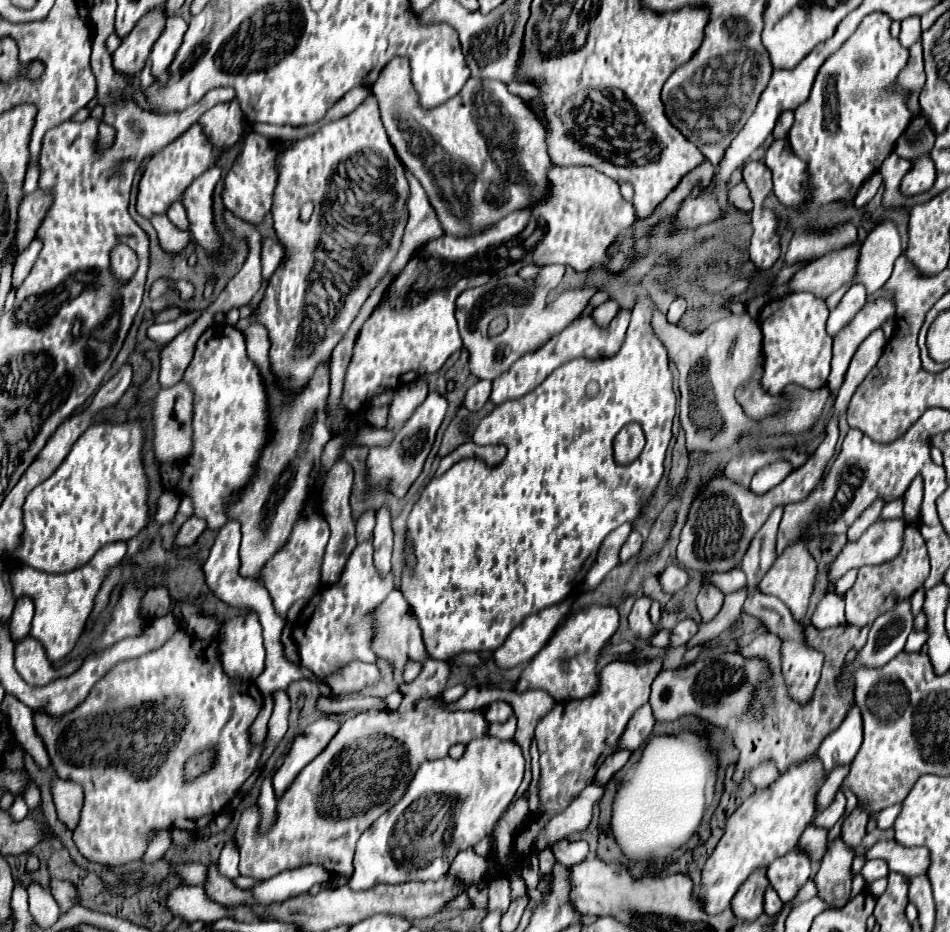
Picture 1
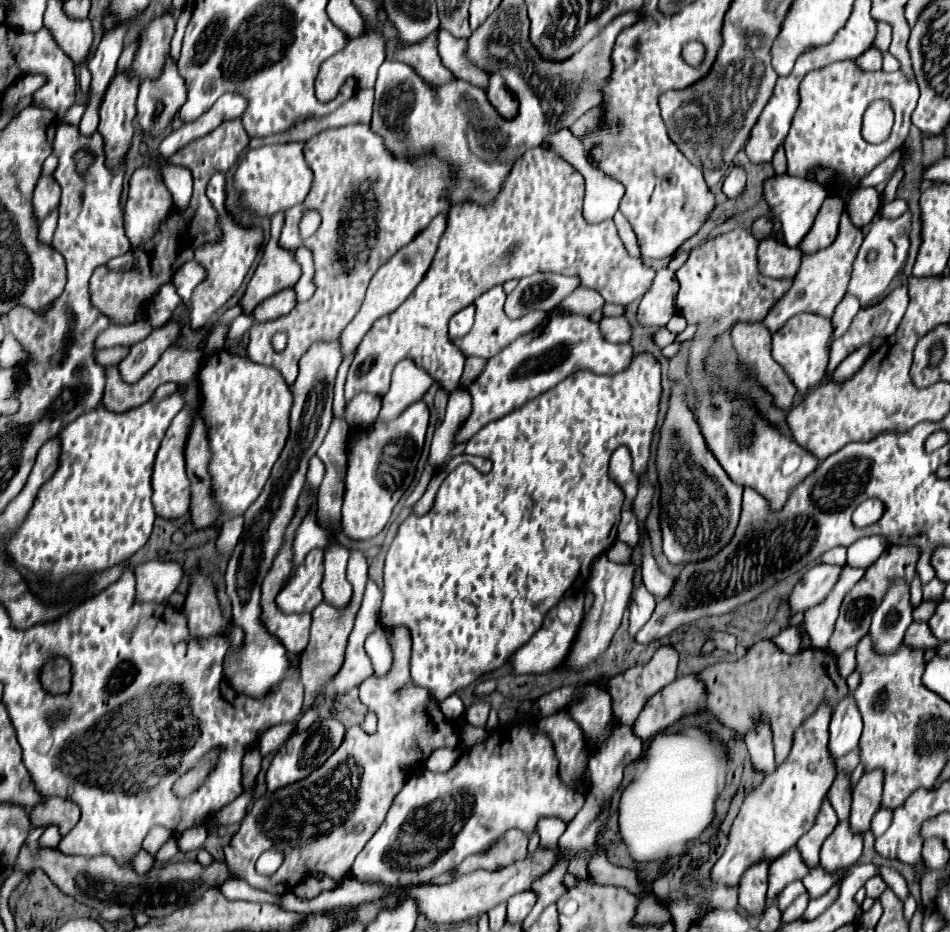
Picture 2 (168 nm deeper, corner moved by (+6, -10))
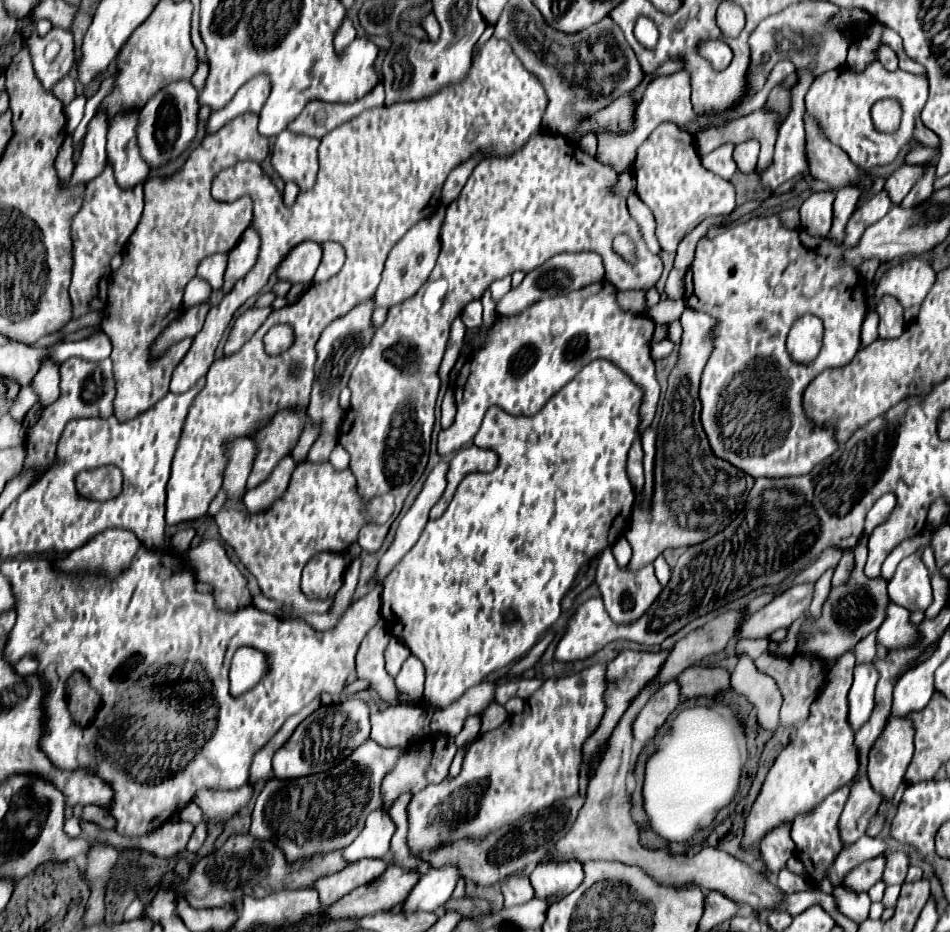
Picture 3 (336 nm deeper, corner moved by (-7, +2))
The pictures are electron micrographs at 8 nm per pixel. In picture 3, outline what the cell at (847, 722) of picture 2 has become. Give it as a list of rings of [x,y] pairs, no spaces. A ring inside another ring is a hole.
[[[873,664],[855,666],[855,680],[849,690],[849,724],[857,732],[871,716],[875,708],[875,684],[877,670]]]

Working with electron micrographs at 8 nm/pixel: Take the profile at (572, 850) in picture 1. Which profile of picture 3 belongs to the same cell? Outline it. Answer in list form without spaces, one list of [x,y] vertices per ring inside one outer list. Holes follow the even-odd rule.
[[[569,860],[561,864],[545,862],[531,872],[529,880],[531,880],[531,886],[535,888],[535,898],[541,898],[547,904],[553,904],[555,900],[561,900],[581,884],[583,868],[581,868],[581,862],[577,860]]]

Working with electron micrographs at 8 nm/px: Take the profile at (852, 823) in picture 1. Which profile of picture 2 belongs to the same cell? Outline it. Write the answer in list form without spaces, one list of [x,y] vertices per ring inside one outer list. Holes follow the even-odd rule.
[[[878,768],[864,772],[860,782],[854,786],[852,812],[850,812],[850,826],[854,832],[866,832],[870,828],[870,820],[880,808],[882,784],[884,784],[884,772]]]

